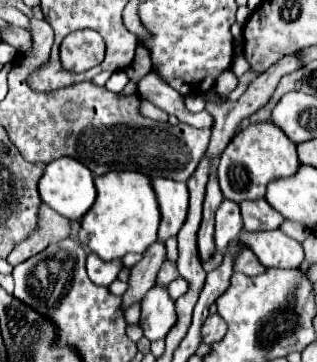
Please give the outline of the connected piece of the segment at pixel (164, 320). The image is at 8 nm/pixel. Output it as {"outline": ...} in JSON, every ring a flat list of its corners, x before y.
{"outline":[[155,285,145,295,139,325,149,341,165,339,169,329,175,325,177,313,175,313,173,305,175,305,175,301,167,295,167,289,161,285]]}

